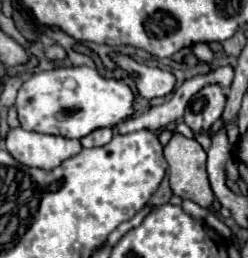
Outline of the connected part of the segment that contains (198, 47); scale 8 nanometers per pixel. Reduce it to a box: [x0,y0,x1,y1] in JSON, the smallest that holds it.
[192,43,214,62]

